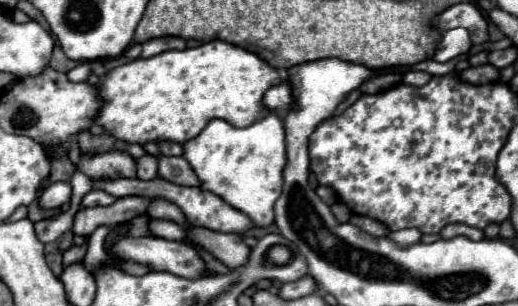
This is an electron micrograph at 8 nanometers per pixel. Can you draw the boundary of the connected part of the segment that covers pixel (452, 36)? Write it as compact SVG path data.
M453 28L443 32L443 38L439 42L439 46L435 48L433 60L435 62L449 62L461 54L467 54L471 50L471 40L469 40L469 32L465 28Z

